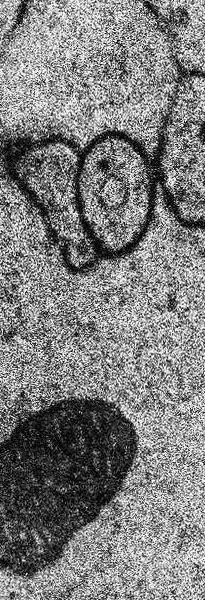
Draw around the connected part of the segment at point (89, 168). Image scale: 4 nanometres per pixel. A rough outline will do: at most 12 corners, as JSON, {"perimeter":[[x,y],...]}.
{"perimeter":[[134,142],[83,149],[82,218],[97,249],[138,242],[154,172]]}

